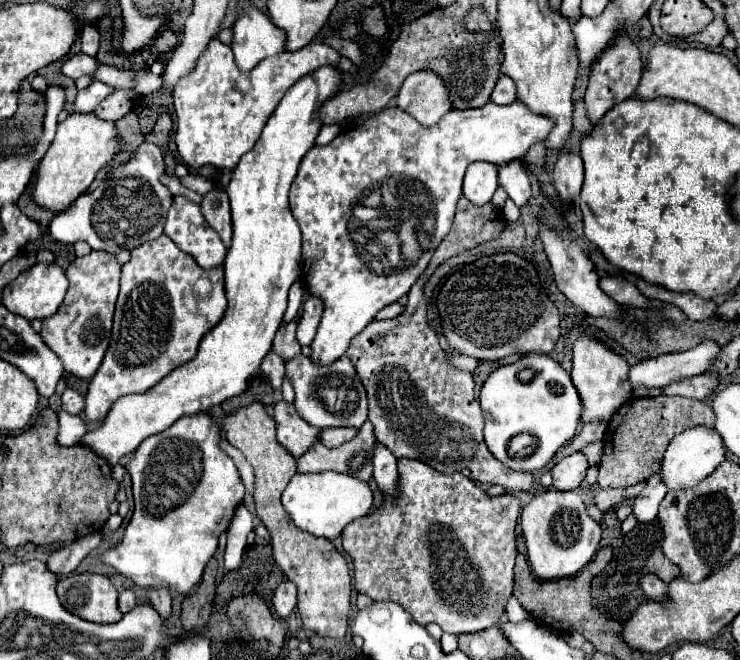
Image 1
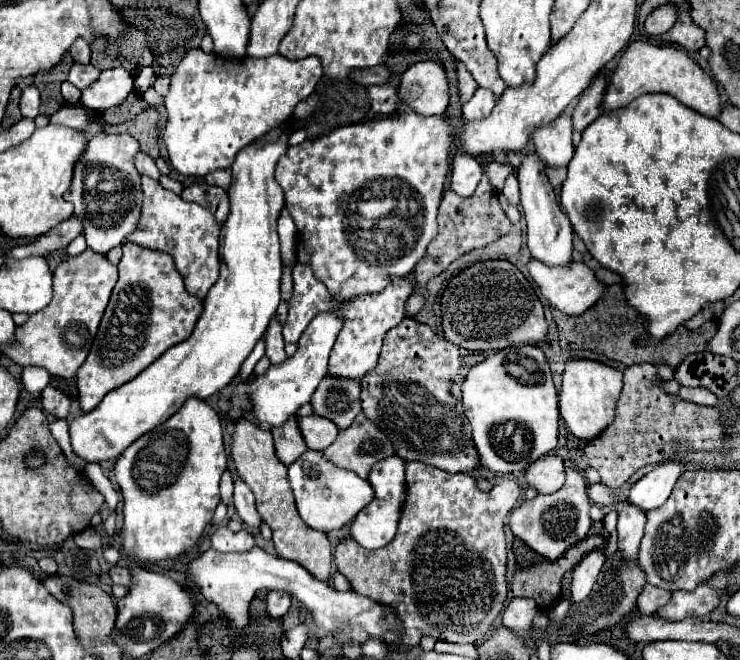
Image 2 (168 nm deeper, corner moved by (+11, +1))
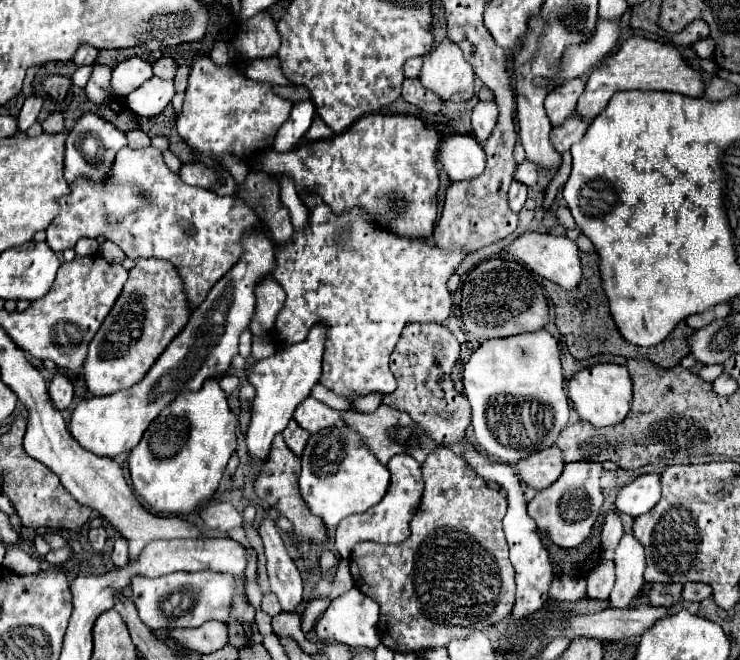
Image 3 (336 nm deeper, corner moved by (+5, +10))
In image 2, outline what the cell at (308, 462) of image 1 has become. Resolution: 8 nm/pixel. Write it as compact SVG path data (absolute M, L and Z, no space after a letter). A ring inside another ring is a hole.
M360 414L352 426L338 432L336 440L324 450L324 456L332 458L336 466L354 470L362 478L368 478L376 462L396 456L396 446L384 430Z

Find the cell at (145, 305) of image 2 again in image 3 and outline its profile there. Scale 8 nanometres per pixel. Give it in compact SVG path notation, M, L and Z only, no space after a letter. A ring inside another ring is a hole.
M136 259L128 281L116 299L112 311L90 341L84 361L84 379L92 395L112 395L138 383L168 343L186 327L190 319L190 303L184 297L184 285L178 269L162 259Z

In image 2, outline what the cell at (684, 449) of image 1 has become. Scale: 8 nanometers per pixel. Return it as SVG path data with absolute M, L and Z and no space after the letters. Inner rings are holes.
M666 462L666 464L654 466L646 476L642 476L636 484L632 484L628 502L640 508L642 512L660 508L670 496L672 486L676 484L676 478L680 478L684 470L686 466L678 462Z

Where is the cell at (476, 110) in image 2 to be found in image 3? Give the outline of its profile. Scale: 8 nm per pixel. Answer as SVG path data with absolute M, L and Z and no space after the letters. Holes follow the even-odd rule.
M476 101L472 109L472 131L480 143L488 139L498 119L498 107L494 101Z

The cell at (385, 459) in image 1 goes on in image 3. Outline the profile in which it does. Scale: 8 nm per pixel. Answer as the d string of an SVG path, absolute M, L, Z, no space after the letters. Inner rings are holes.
M394 455L388 461L388 471L390 471L390 485L386 495L382 497L382 501L378 505L374 505L374 509L368 509L366 513L360 515L350 515L346 519L340 521L340 525L336 527L334 533L334 547L336 553L344 559L350 557L350 551L356 543L360 541L376 541L376 543L400 543L410 535L408 523L414 515L414 511L420 505L420 497L422 497L422 489L424 489L424 481L422 481L422 473L420 473L420 463L410 457L410 455Z

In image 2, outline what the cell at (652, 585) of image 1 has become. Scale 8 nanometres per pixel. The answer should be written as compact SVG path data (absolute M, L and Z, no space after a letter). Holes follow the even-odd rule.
M646 584L644 590L642 590L642 594L638 596L638 610L640 610L642 614L654 614L654 612L658 612L662 606L668 604L670 596L672 596L670 592Z

